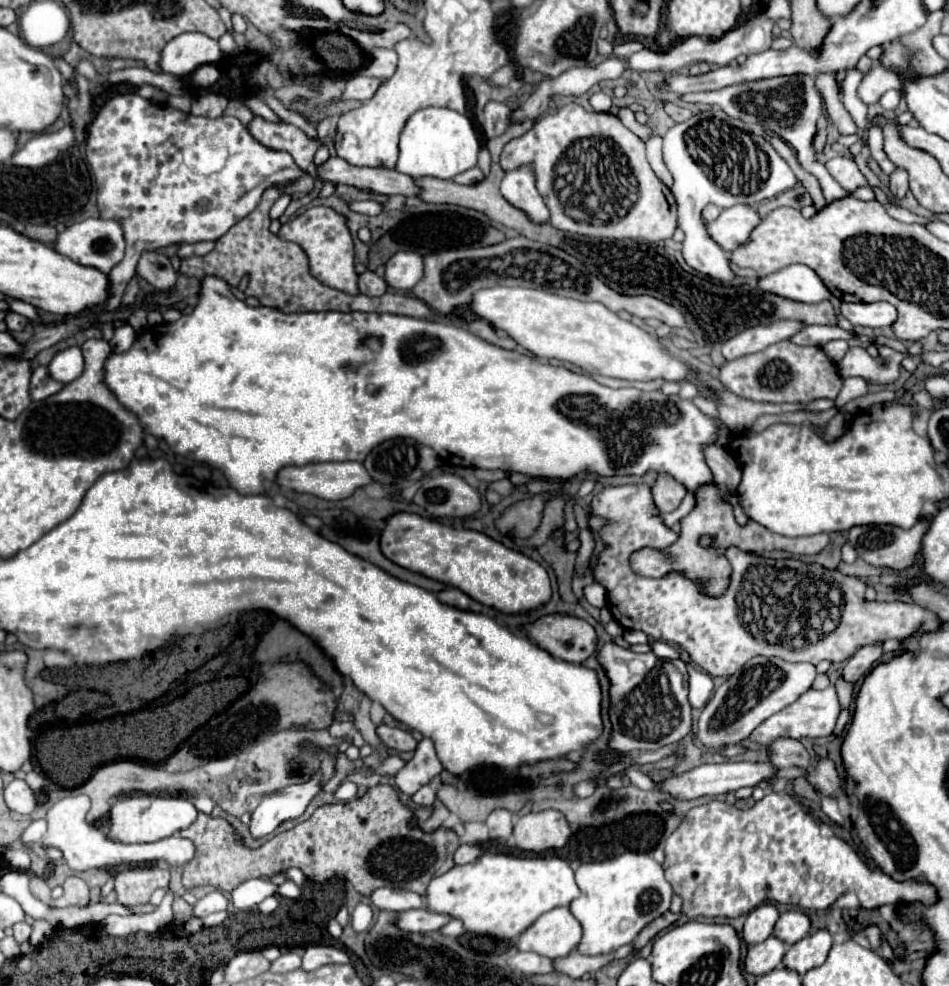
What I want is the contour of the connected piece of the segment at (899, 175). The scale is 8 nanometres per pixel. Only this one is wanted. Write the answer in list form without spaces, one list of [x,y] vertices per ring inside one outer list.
[[[896,168],[890,174],[890,190],[896,198],[902,198],[908,192],[908,174],[902,168]]]

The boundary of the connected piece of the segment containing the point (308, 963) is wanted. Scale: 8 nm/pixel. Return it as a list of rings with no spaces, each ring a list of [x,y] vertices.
[[[310,946],[302,958],[302,970],[316,970],[326,964],[350,964],[350,956],[334,946]]]

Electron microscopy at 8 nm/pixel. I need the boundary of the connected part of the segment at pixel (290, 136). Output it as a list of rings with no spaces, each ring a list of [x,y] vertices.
[[[254,116],[254,120],[248,124],[248,132],[262,146],[266,146],[270,150],[288,152],[294,158],[294,162],[296,162],[296,166],[300,170],[308,168],[308,164],[314,158],[314,152],[320,146],[318,140],[308,138],[296,126],[290,126],[290,124],[272,124],[272,122],[266,122],[260,116]]]

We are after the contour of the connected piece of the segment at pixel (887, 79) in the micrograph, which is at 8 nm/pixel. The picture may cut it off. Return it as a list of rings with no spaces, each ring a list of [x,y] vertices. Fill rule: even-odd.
[[[876,64],[872,66],[872,70],[864,76],[862,84],[858,86],[858,96],[864,104],[876,104],[880,100],[880,96],[886,90],[898,90],[900,88],[900,78],[894,70],[886,70],[884,66]]]

